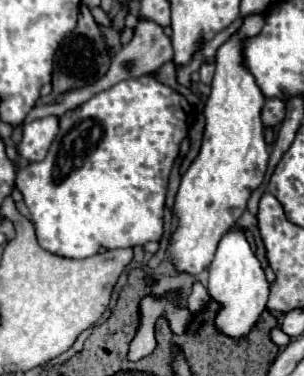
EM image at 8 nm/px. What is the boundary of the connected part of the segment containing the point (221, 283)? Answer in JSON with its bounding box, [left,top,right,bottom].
[207,228,269,340]

